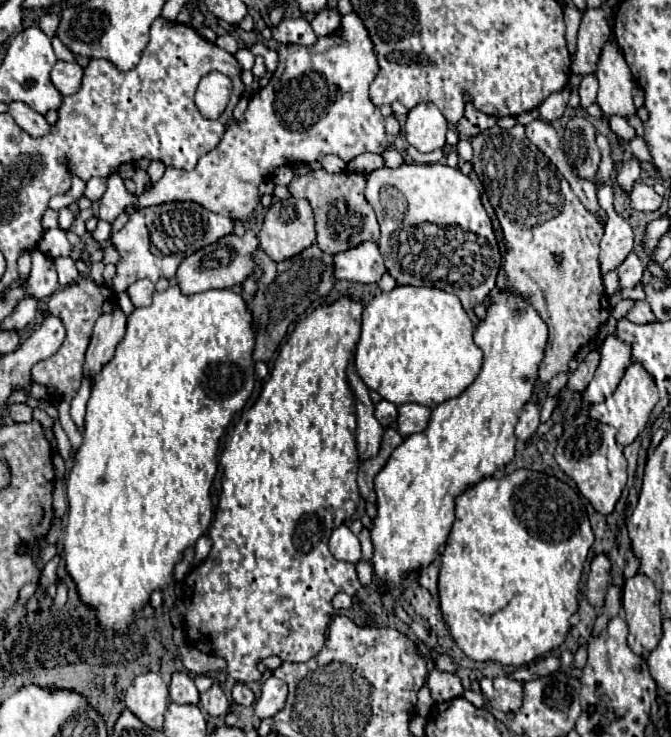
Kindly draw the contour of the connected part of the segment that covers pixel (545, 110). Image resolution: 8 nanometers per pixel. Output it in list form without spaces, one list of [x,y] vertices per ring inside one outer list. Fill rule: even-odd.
[[[569,85],[563,89],[563,91],[559,91],[559,93],[553,93],[553,95],[549,95],[541,105],[539,105],[539,117],[543,119],[543,121],[547,121],[547,123],[553,123],[555,119],[559,119],[561,115],[563,115],[563,111],[565,111],[565,107],[567,107],[567,99],[569,99]]]

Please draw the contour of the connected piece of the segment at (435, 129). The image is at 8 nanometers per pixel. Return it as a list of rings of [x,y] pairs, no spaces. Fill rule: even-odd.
[[[421,103],[407,113],[405,137],[421,153],[431,153],[445,147],[447,119],[441,115],[437,105]]]

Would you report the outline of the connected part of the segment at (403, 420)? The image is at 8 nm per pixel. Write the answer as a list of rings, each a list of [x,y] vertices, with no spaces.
[[[405,403],[399,407],[399,417],[397,417],[397,427],[401,435],[409,437],[413,433],[419,433],[427,427],[431,409],[419,403]]]

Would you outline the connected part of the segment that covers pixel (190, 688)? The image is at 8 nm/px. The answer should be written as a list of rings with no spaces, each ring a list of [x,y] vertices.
[[[175,673],[169,685],[169,697],[173,703],[179,705],[197,705],[199,703],[199,691],[193,683],[193,679],[187,673]]]

